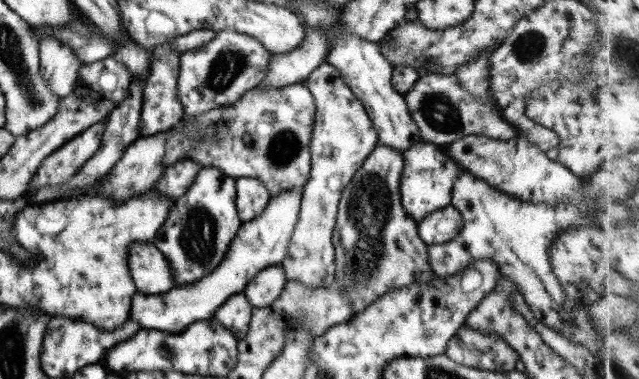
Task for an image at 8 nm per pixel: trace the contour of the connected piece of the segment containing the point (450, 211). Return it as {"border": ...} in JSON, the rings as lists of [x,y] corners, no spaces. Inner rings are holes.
{"border":[[[451,205],[425,216],[418,225],[421,240],[429,246],[447,245],[463,228],[463,218]]]}

